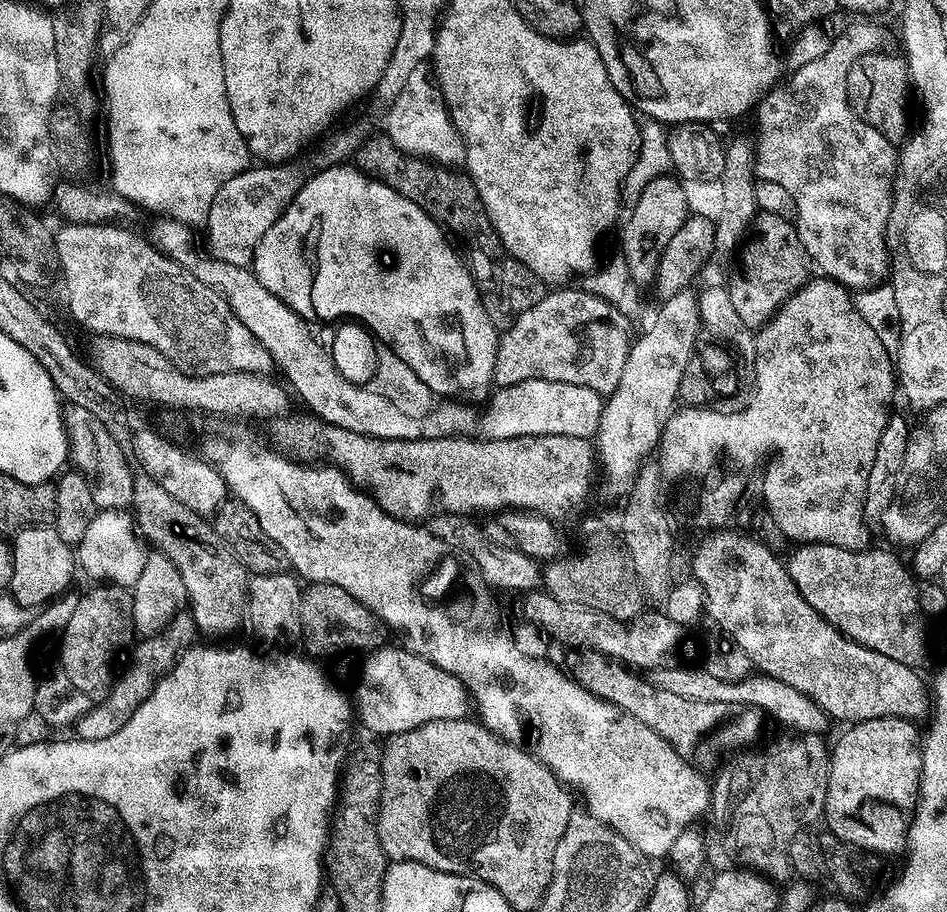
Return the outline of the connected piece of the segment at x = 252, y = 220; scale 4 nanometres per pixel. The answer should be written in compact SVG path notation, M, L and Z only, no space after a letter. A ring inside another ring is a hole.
M250 166L245 172L230 178L230 182L218 190L218 198L214 198L210 206L206 221L208 255L230 266L249 267L254 258L254 249L258 242L262 242L262 234L266 234L266 230L278 222L304 181L303 175L291 172L288 166Z

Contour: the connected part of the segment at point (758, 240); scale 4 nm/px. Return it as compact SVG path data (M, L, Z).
M769 212L763 213L755 221L754 235L743 247L742 260L743 256L744 280L738 281L734 286L731 285L730 302L738 313L738 318L742 318L742 322L746 322L748 328L759 330L808 283L810 261L806 254L806 246L802 246L802 238L798 238L796 233L795 223L778 218Z

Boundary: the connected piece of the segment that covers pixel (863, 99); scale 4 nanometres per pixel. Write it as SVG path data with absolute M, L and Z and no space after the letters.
M877 50L867 52L854 66L850 66L848 75L848 102L859 116L862 117L867 127L878 130L887 140L900 142L905 139L904 127L908 124L908 92L910 96L910 81L908 78L908 62L903 55L895 56L892 52Z

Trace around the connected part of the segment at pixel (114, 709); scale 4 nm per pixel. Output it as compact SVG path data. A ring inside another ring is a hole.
M178 610L172 615L170 620L152 636L146 636L137 639L136 649L132 652L132 661L124 668L124 673L117 675L112 681L112 689L106 694L104 700L97 700L93 703L91 710L86 714L82 714L74 723L74 736L78 740L101 740L102 738L110 738L110 734L117 732L128 719L131 718L134 710L142 701L154 690L154 686L158 683L167 672L172 669L172 665L180 658L180 653L193 643L192 635L197 635L198 629L191 611Z

